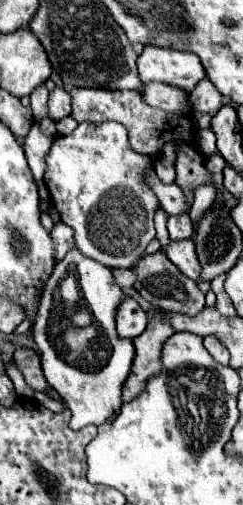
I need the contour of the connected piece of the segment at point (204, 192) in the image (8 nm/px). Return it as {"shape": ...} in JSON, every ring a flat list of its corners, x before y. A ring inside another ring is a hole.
{"shape":[[203,184,195,190,195,202,189,210,189,216,193,220,193,224,197,222,197,216,201,216,201,212,205,208,211,208,215,204,215,196,217,196,217,190,215,190,215,184]]}

